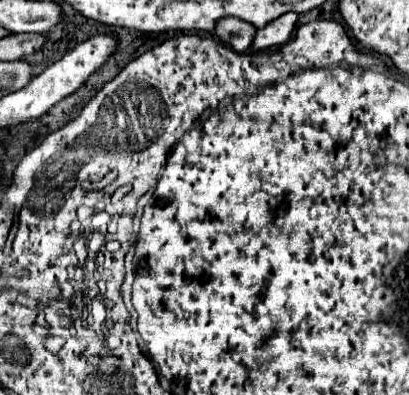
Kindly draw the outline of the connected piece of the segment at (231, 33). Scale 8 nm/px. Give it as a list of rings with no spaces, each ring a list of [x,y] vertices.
[[[224,17],[216,25],[216,35],[220,37],[222,43],[230,45],[234,51],[244,53],[252,47],[256,27],[248,21],[238,19],[238,17]]]

